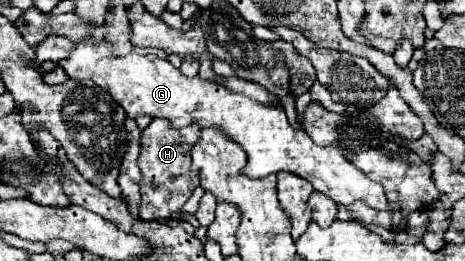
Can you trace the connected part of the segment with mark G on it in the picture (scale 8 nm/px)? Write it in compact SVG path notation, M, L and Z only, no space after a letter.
M90 40L76 44L60 66L66 70L68 78L92 80L96 86L108 90L114 102L126 110L128 118L146 114L152 118L166 118L174 128L198 124L200 128L222 130L230 140L238 142L242 150L246 150L246 174L250 178L264 178L268 174L278 174L278 170L290 172L306 178L316 192L332 198L340 206L352 206L356 200L362 200L374 210L398 212L394 210L394 204L386 200L378 182L372 182L362 170L354 168L336 146L316 146L304 130L294 130L281 108L262 106L244 94L228 92L212 80L202 80L198 76L188 78L168 60L154 54L144 56L130 52L124 58L116 58L112 56L112 44L106 40L100 44Z

